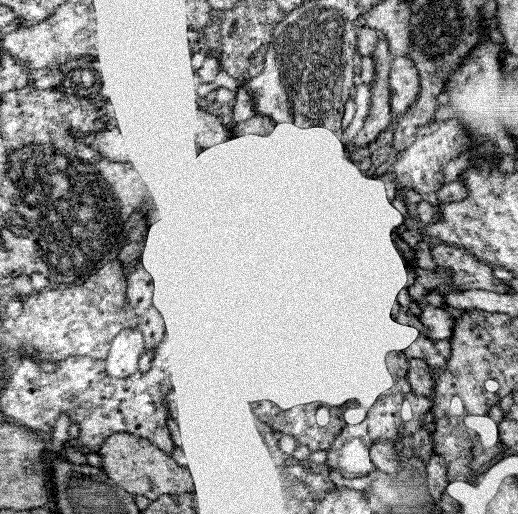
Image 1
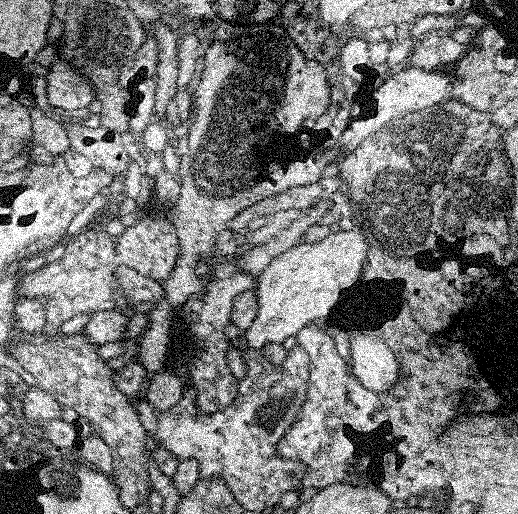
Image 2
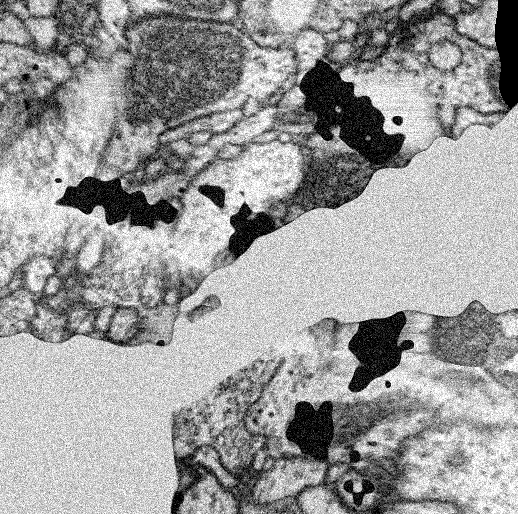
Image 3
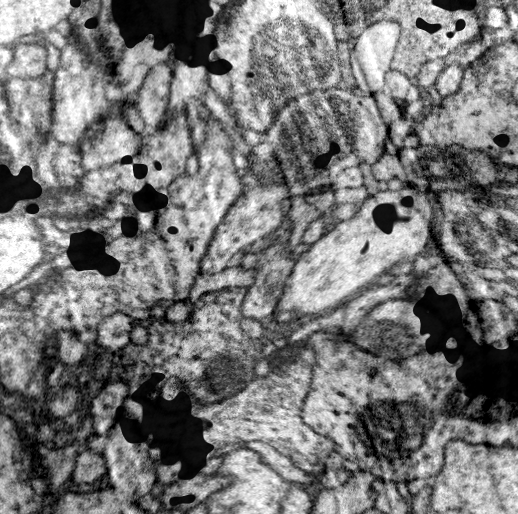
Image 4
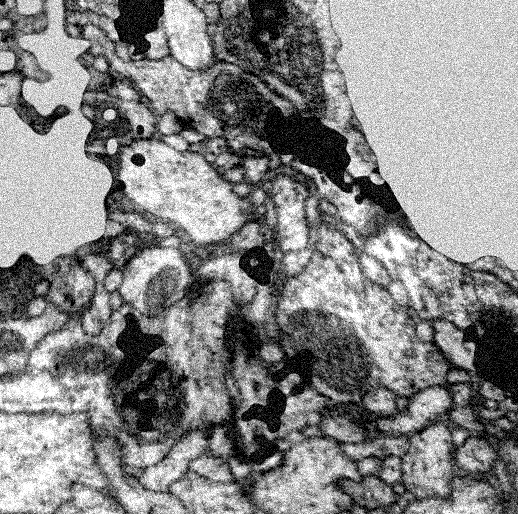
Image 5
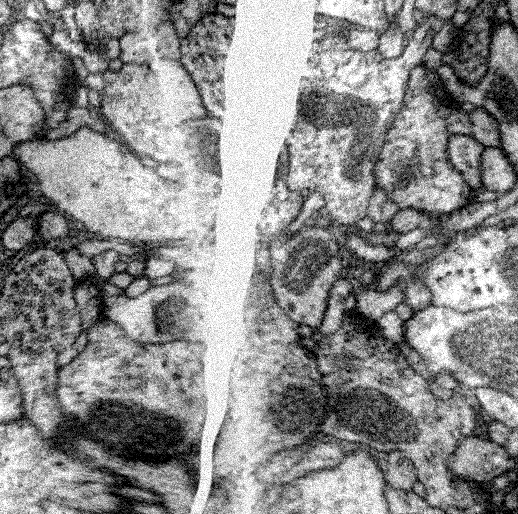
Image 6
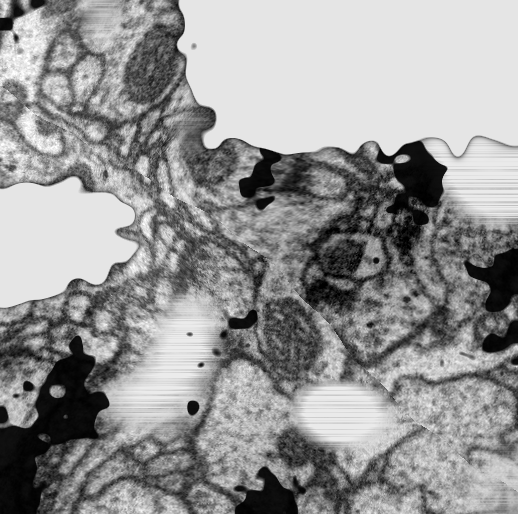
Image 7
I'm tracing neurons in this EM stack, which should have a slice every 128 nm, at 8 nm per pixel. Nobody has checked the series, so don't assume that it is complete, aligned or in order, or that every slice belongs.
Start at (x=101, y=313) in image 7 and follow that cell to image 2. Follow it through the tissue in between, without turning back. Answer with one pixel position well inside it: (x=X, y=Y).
(x=41, y=406)

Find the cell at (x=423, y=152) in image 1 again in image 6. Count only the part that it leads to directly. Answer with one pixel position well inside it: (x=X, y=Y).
(x=497, y=175)

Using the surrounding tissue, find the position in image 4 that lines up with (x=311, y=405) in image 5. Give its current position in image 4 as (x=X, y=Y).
(x=244, y=418)

